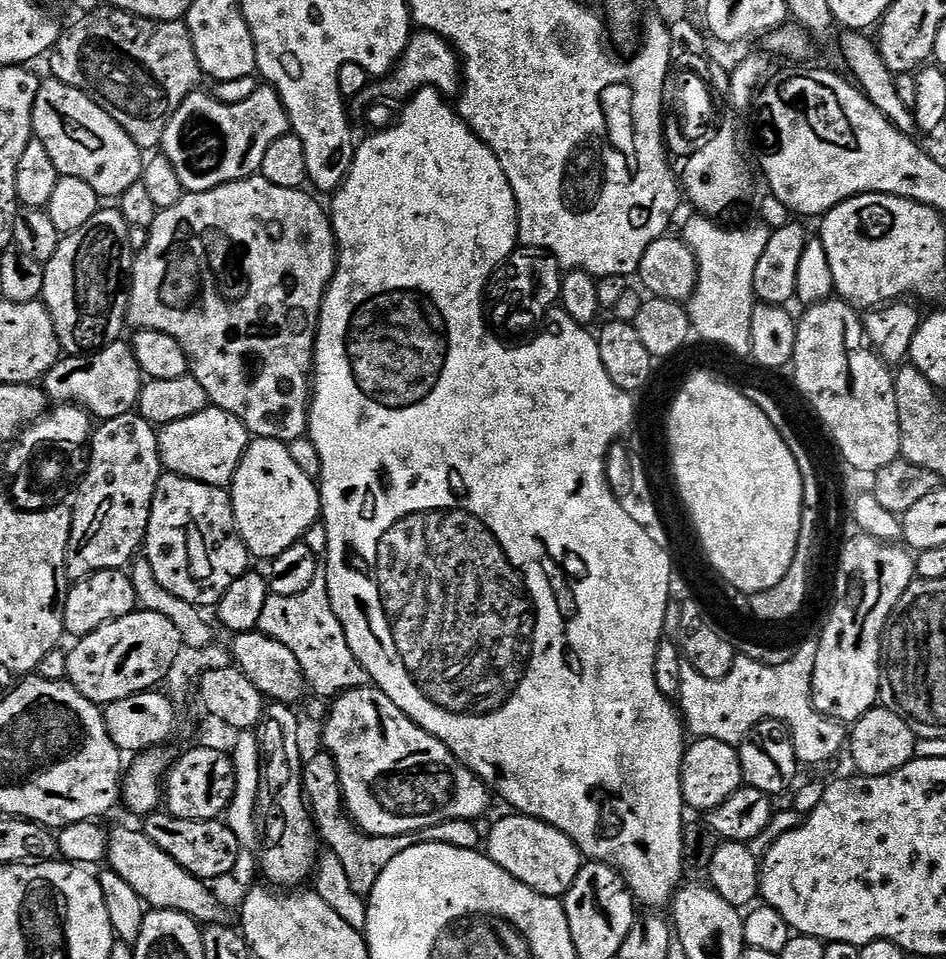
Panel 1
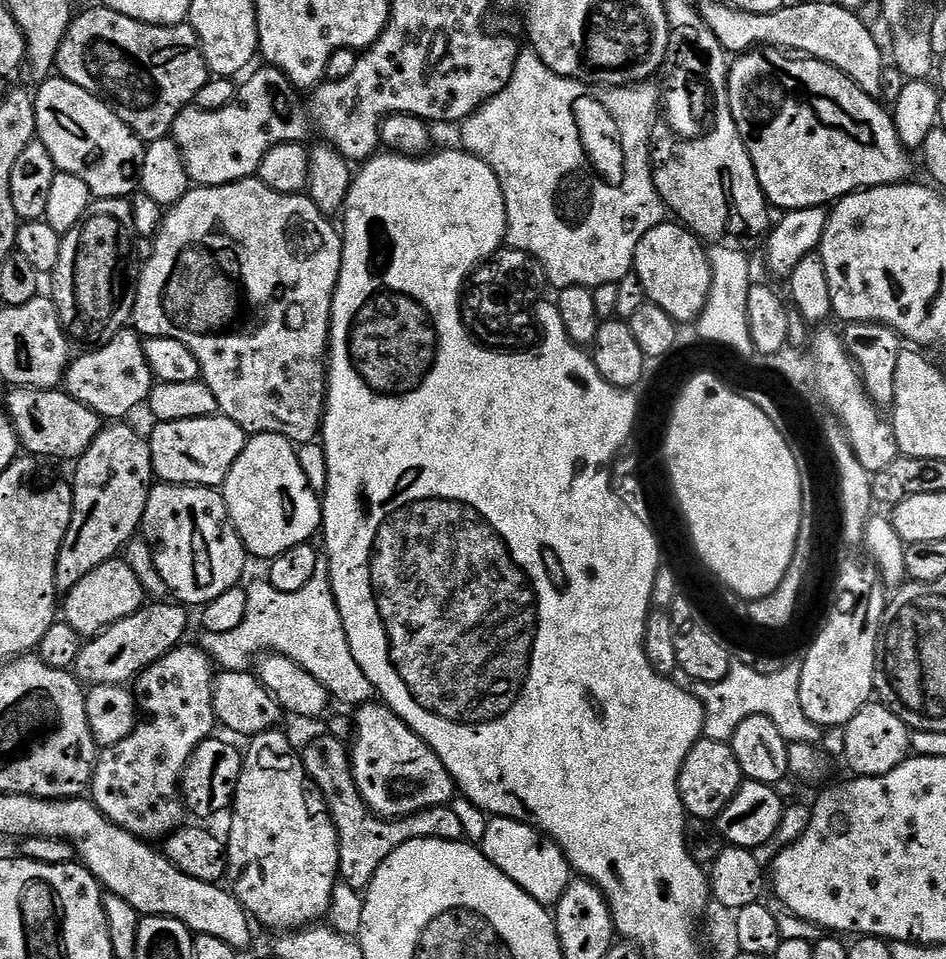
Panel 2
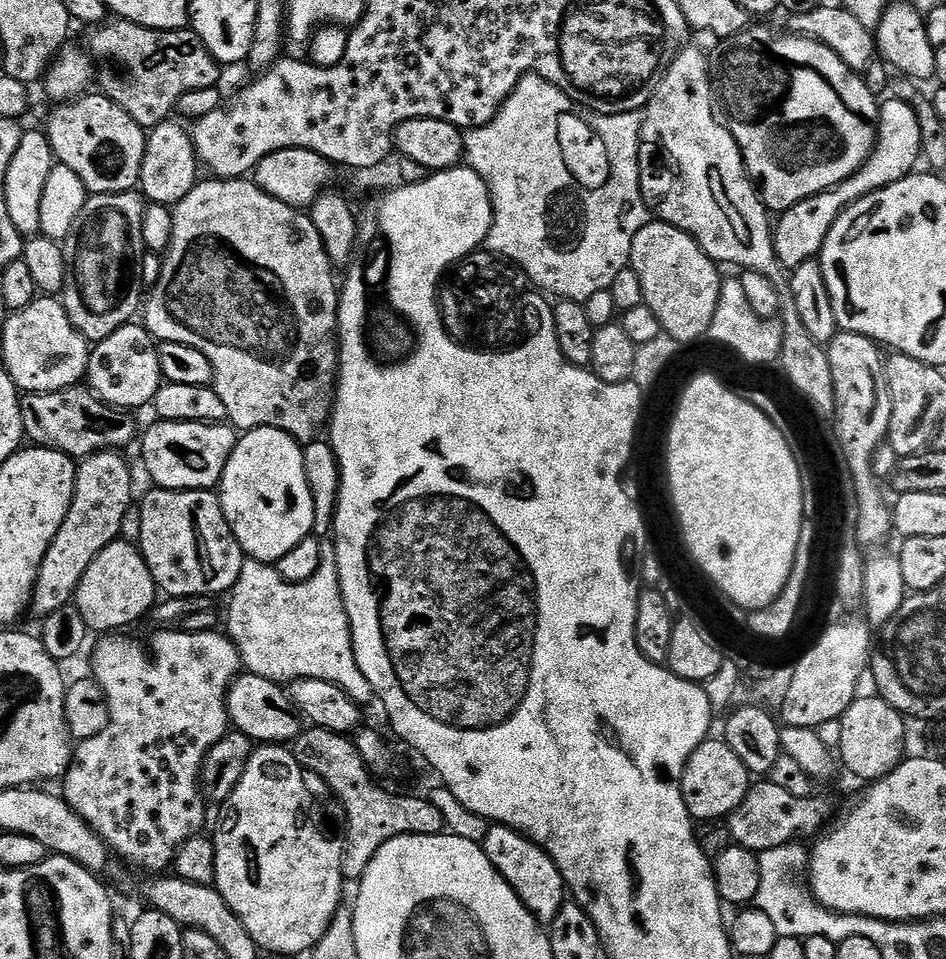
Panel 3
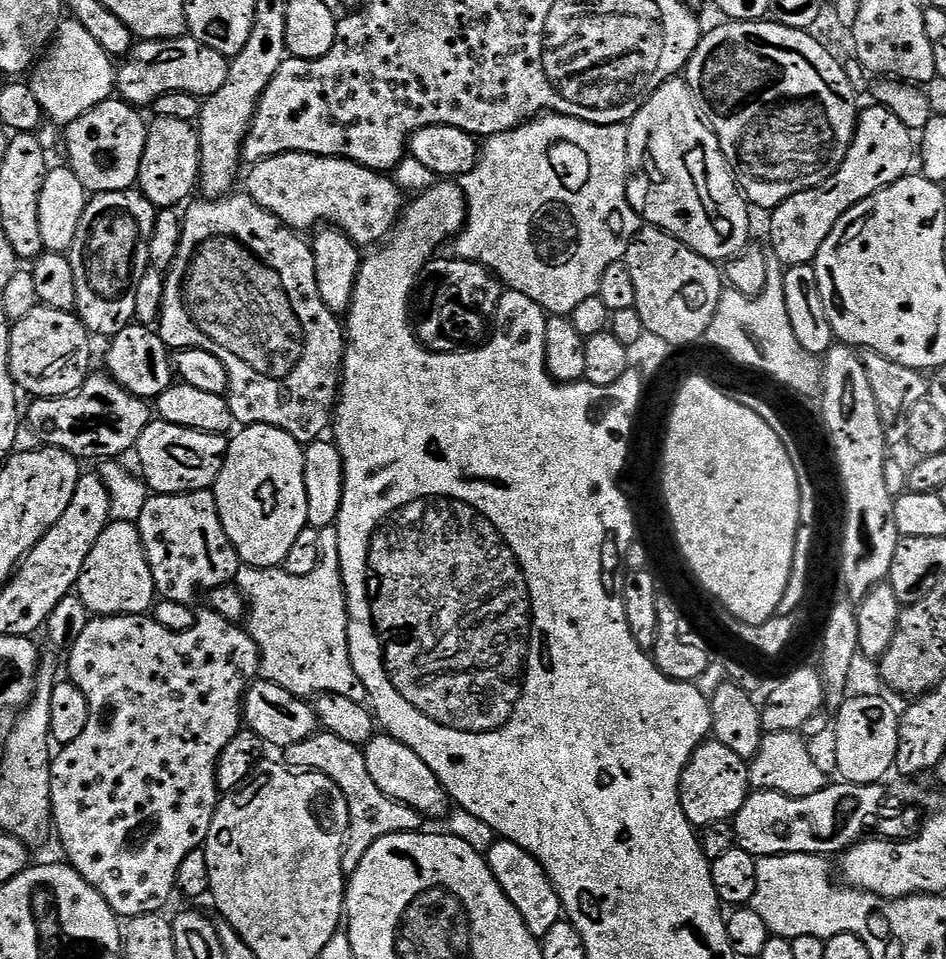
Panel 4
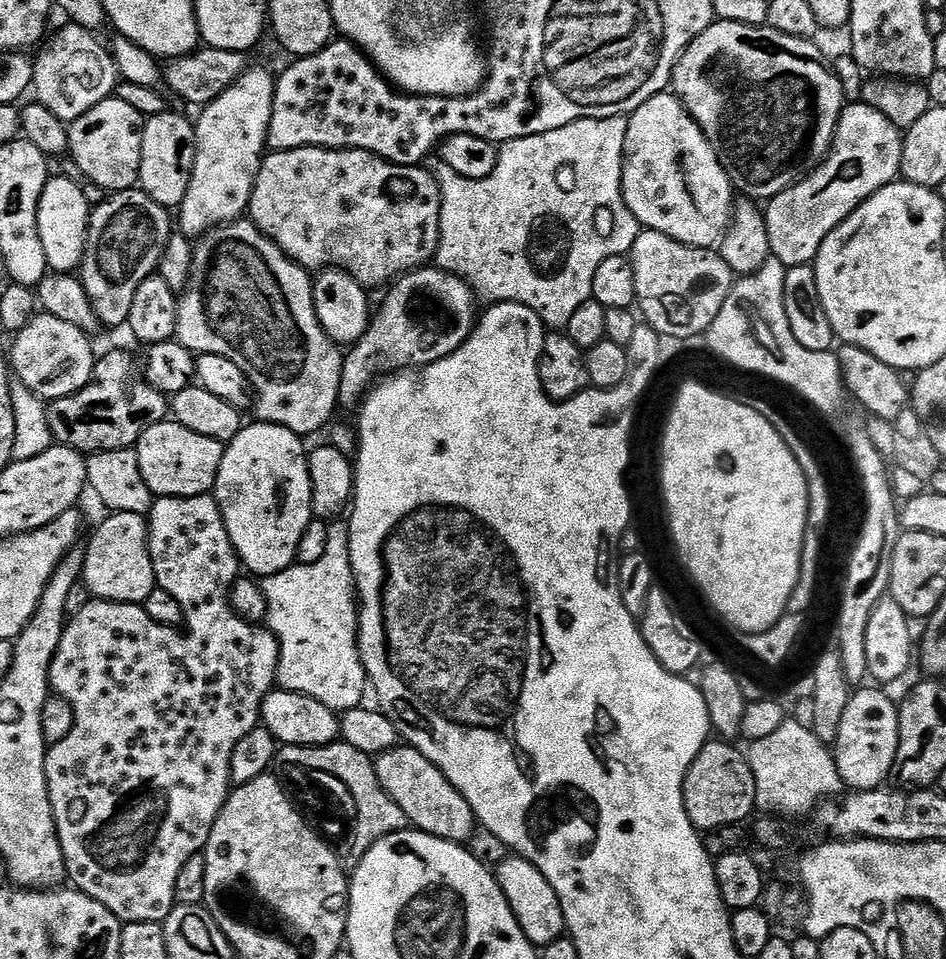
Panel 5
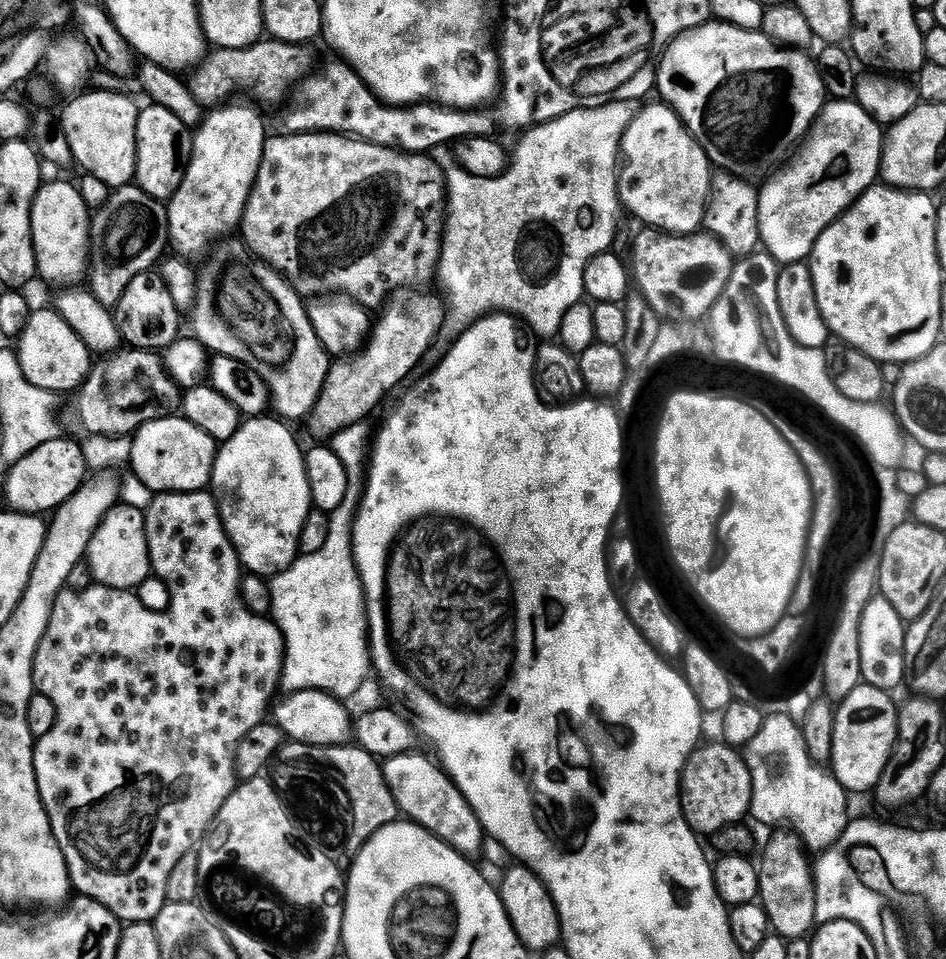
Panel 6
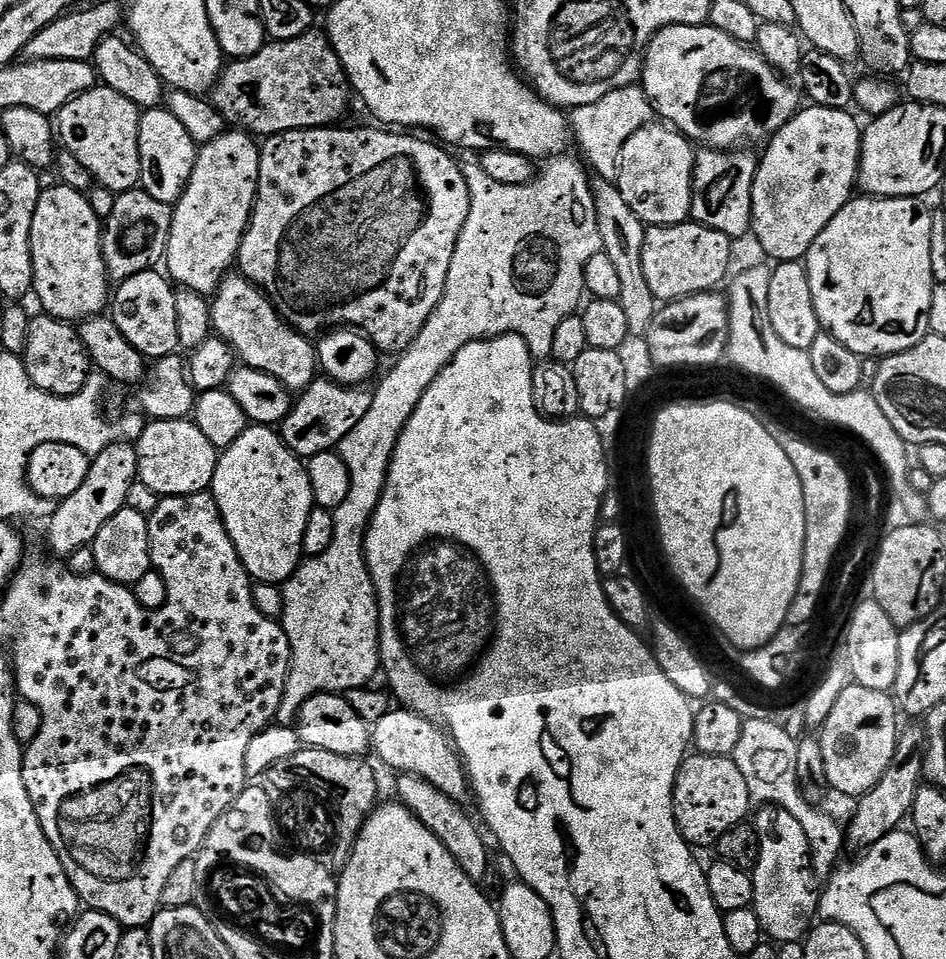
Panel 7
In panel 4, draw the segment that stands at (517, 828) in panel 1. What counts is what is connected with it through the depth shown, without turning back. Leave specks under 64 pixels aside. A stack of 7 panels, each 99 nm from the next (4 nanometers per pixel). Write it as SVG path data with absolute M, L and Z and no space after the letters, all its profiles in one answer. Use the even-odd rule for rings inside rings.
M497 839L489 849L486 859L498 886L510 898L514 910L522 914L522 922L526 922L526 930L538 938L550 934L551 928L562 918L560 899L546 874L546 870L522 846L518 846L509 840Z

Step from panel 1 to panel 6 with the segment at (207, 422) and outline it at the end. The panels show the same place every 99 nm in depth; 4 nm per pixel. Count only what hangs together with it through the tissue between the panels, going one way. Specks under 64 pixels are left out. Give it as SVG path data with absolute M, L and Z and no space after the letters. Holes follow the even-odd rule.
M180 414L161 416L136 429L132 439L130 465L135 479L141 480L153 494L165 492L202 492L212 483L212 471L218 441L206 430L198 430Z

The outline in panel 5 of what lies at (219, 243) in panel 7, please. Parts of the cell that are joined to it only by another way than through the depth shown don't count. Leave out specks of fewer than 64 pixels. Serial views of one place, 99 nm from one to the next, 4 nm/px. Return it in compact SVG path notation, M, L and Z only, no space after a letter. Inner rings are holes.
M252 66L245 67L240 76L218 98L214 98L209 104L203 105L200 116L200 121L195 121L194 127L196 130L196 157L194 158L194 166L190 174L190 186L186 186L186 198L182 198L178 209L180 215L180 224L178 224L179 231L183 232L189 238L198 238L204 233L211 231L213 228L218 228L226 224L233 223L247 213L248 203L252 197L252 187L256 181L256 175L260 169L260 162L266 155L266 143L268 138L268 126L270 124L270 114L272 113L272 106L274 104L274 94L276 93L275 75L271 76L264 68L252 68Z

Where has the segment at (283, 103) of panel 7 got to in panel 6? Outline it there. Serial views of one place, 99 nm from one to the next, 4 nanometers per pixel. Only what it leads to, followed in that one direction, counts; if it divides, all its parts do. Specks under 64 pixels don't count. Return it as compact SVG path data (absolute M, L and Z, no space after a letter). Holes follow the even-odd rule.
M271 38L261 39L259 44L252 44L248 48L221 48L212 50L205 55L202 63L191 73L190 87L194 98L206 110L215 110L227 105L235 96L253 96L260 104L280 104L292 92L292 87L303 85L313 75L312 67L316 60L312 57L308 44L291 44Z

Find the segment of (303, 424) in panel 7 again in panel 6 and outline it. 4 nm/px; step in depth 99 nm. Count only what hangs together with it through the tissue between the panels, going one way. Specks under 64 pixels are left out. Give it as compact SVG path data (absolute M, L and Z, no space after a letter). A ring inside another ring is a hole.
M418 290L404 294L399 297L400 304L389 303L384 317L375 321L363 351L329 367L320 397L306 417L308 432L316 439L313 441L331 441L332 437L346 430L346 426L365 423L388 392L415 368L420 360L420 352L431 350L436 336L438 340L442 332L442 300L439 295L426 296L422 293Z

